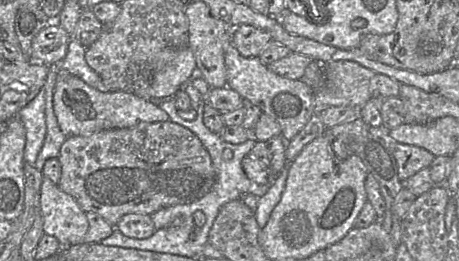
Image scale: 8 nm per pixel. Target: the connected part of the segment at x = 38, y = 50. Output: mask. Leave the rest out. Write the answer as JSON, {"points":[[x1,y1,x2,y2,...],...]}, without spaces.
{"points":[[51,22,32,41,32,61,59,65,66,57,70,40,70,35,62,27]]}

